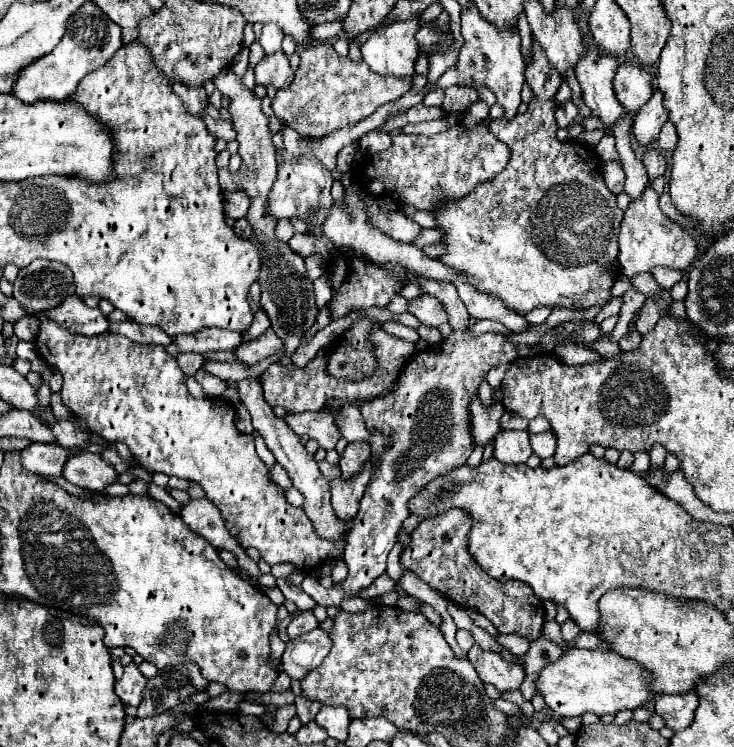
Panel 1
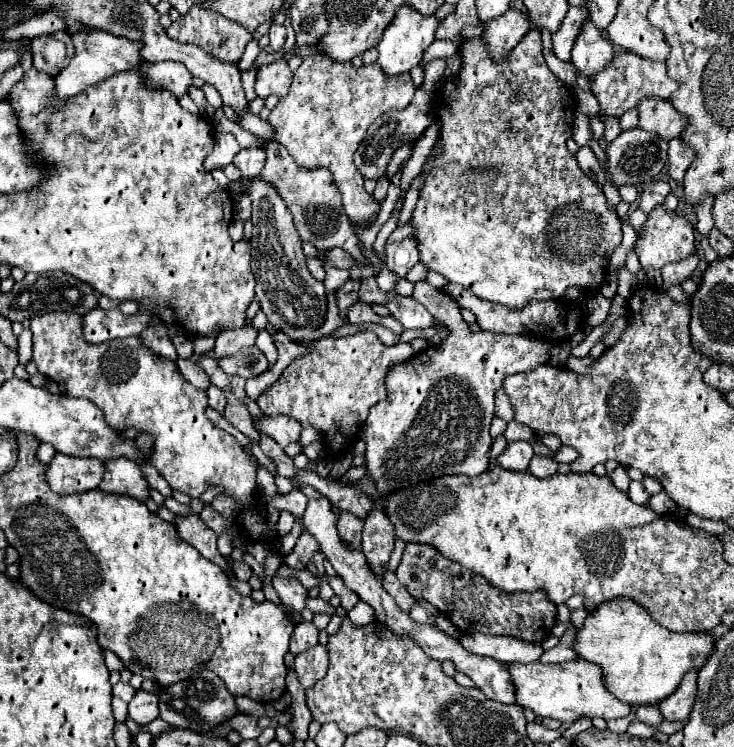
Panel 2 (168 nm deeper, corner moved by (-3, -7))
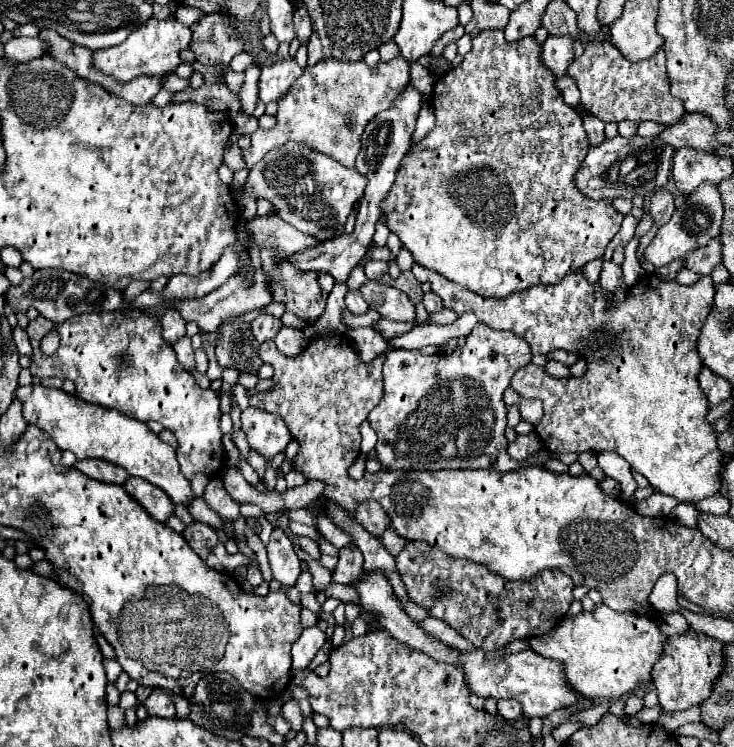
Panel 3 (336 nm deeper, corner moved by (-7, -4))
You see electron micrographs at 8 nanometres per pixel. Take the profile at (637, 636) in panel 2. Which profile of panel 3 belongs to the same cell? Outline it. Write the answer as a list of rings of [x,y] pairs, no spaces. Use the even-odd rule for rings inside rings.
[[[598,604],[592,612],[566,616],[552,632],[532,636],[528,644],[540,656],[564,664],[564,680],[576,694],[592,700],[620,700],[650,684],[650,672],[664,650],[664,638],[650,618],[614,612],[606,604]]]

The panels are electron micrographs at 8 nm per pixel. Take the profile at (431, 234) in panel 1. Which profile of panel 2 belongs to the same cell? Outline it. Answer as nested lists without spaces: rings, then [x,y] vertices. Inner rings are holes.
[[[406,237],[400,243],[386,245],[386,263],[390,271],[396,271],[398,277],[406,277],[406,273],[420,261],[418,241],[414,237]]]

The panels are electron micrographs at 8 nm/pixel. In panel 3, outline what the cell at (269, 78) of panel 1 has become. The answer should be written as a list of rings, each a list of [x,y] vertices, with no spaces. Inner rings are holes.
[[[294,58],[274,62],[272,66],[262,66],[262,74],[258,80],[258,96],[264,104],[272,100],[280,100],[284,92],[288,92],[290,84],[304,74],[304,68],[296,64]]]

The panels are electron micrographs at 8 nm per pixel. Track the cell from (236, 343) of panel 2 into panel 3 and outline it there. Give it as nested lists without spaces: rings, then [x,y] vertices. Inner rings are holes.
[[[260,314],[256,320],[254,320],[254,336],[258,342],[266,342],[266,340],[274,340],[278,330],[282,328],[282,320],[280,318],[274,318],[270,314]]]

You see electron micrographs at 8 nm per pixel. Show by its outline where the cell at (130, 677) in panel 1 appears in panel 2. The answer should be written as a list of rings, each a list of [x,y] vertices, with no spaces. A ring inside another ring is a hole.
[[[138,689],[128,705],[128,715],[140,725],[154,721],[158,717],[158,695]]]

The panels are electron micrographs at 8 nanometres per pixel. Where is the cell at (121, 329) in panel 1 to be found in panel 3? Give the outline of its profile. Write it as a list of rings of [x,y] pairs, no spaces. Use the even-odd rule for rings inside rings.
[[[166,310],[160,322],[162,322],[162,336],[164,340],[168,340],[168,344],[174,344],[186,334],[186,320],[176,310]]]

